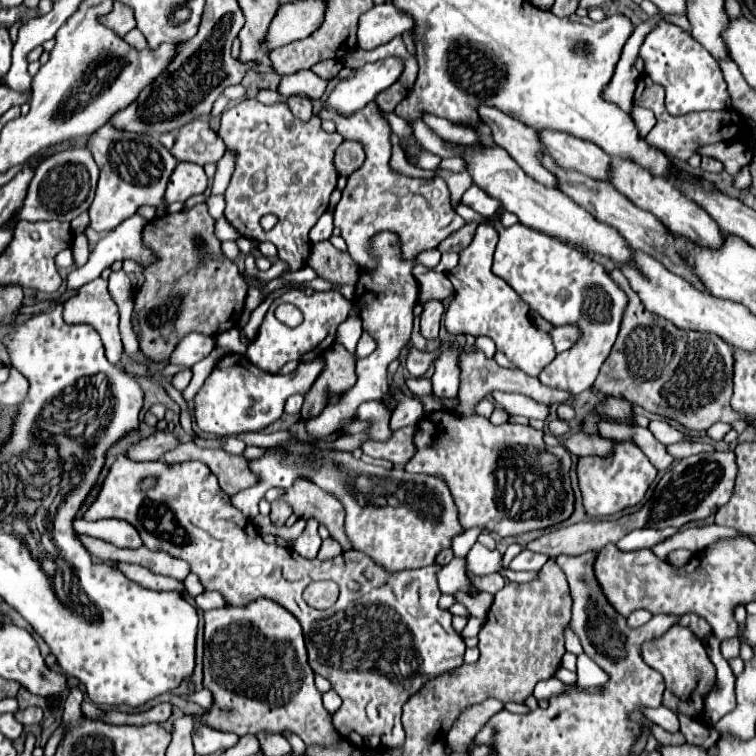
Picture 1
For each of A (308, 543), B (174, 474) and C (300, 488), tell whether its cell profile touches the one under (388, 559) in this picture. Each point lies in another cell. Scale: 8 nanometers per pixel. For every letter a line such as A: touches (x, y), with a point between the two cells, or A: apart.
A: apart
B: touches (388, 569)
C: touches (332, 496)

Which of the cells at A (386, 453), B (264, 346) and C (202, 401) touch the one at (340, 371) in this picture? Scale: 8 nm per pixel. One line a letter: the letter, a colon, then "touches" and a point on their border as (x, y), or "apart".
A: apart
B: touches (328, 349)
C: touches (318, 375)

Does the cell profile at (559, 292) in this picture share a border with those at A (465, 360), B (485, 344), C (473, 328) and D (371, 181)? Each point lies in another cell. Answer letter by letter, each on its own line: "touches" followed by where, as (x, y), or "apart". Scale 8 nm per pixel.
A: touches (553, 387)
B: apart
C: touches (501, 276)
D: touches (460, 216)

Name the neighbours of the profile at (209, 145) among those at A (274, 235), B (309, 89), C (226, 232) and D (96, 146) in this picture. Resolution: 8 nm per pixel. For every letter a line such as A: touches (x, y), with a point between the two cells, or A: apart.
A: touches (222, 140)
B: apart
C: apart
D: touches (172, 155)

